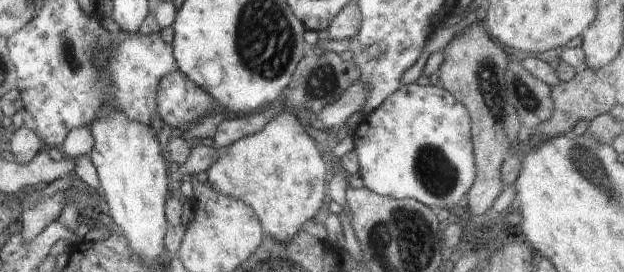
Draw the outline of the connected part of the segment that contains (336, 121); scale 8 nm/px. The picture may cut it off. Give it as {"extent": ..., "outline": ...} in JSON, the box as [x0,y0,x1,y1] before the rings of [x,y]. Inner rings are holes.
{"extent":[318,81,367,128],"outline":[[[356,81],[347,91],[343,91],[343,95],[333,105],[323,107],[318,119],[324,127],[343,128],[353,113],[362,111],[365,99],[367,99],[367,89],[363,87],[361,81]]]}

